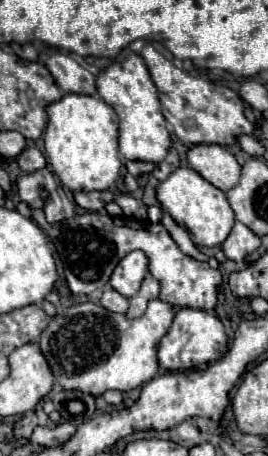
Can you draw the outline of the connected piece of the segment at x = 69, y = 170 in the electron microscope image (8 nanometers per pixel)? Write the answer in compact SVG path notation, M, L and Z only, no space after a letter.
M65 94L47 108L49 124L45 128L45 152L51 170L71 192L109 190L119 182L121 160L117 148L117 114L97 96Z

